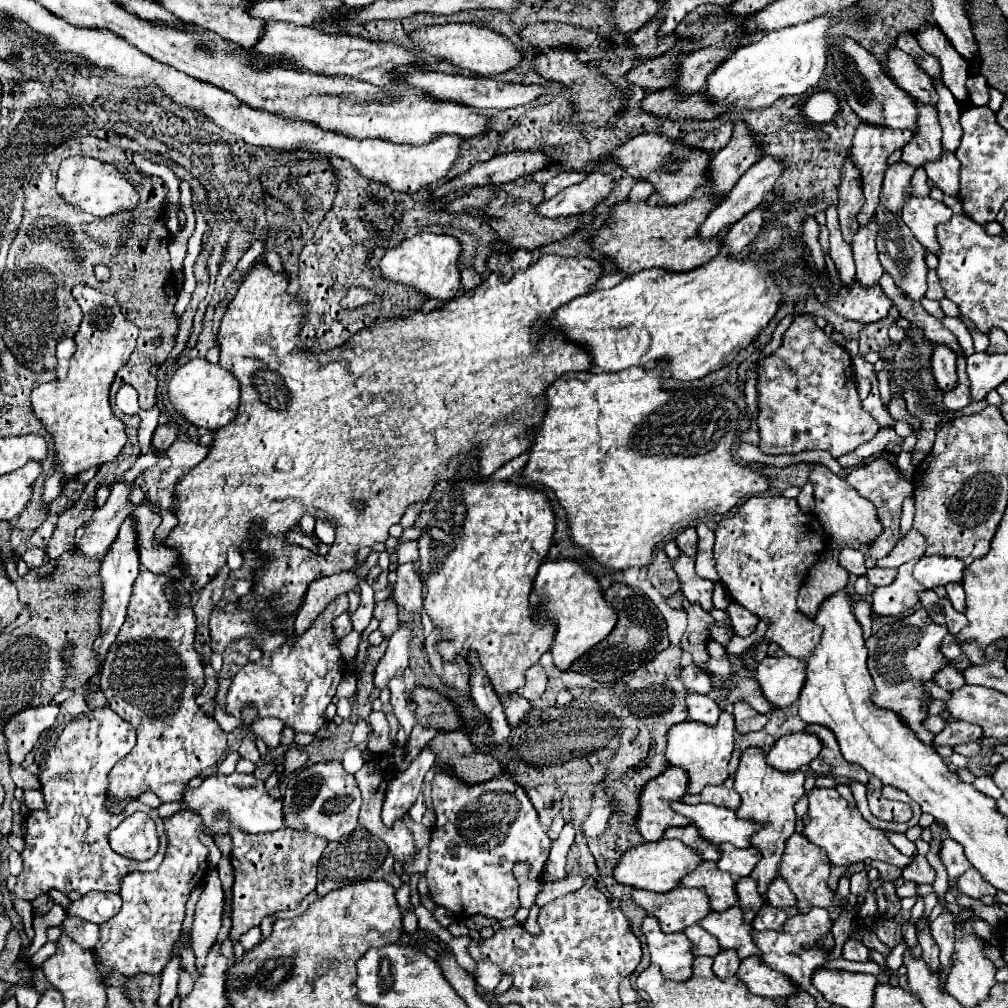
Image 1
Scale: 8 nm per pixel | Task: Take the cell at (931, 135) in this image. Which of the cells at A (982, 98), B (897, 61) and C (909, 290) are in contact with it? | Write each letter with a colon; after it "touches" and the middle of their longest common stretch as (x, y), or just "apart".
A: apart
B: touches (925, 102)
C: touches (908, 164)

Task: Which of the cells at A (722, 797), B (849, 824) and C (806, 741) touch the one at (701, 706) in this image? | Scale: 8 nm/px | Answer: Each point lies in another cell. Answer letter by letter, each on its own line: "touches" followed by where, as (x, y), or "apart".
A: apart
B: apart
C: apart

